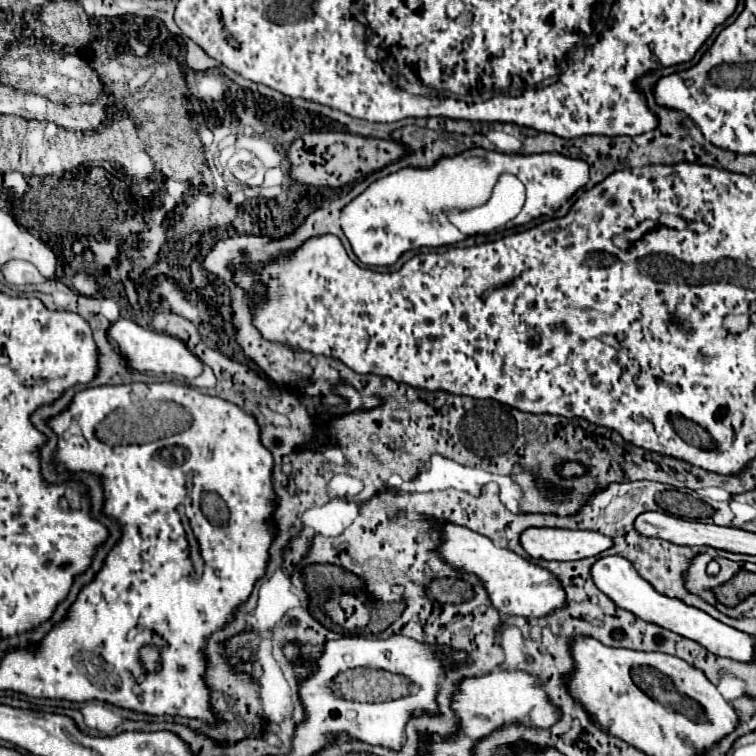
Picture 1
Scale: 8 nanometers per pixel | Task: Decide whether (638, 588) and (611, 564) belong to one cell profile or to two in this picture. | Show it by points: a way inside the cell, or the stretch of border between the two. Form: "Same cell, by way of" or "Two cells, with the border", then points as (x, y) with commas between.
Same cell, by way of (621, 581)

